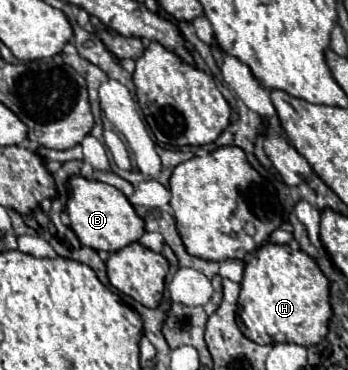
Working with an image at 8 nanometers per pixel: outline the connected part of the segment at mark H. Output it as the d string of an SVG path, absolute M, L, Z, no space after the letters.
M265 243L247 259L237 301L237 327L247 339L259 345L295 343L311 347L325 339L329 317L329 281L307 253L289 245Z

